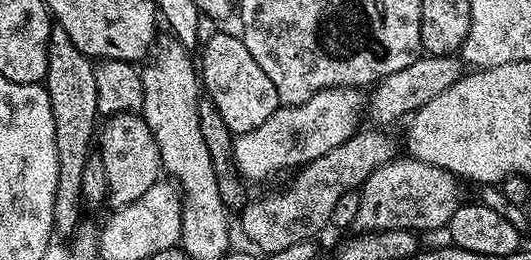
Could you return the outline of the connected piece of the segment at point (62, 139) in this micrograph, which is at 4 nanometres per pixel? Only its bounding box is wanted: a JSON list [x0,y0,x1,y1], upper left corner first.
[43,24,98,239]

